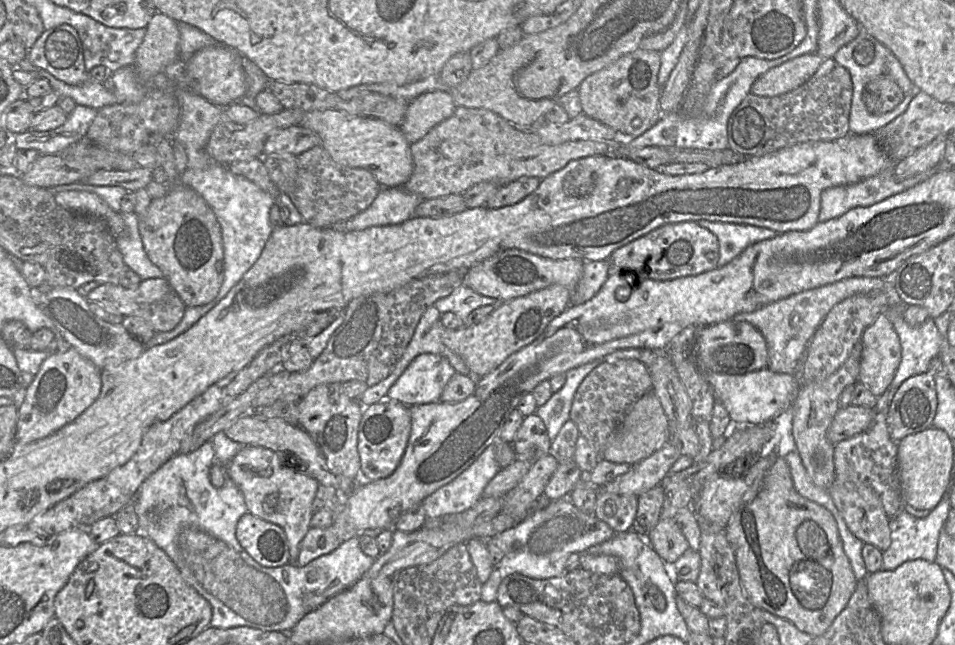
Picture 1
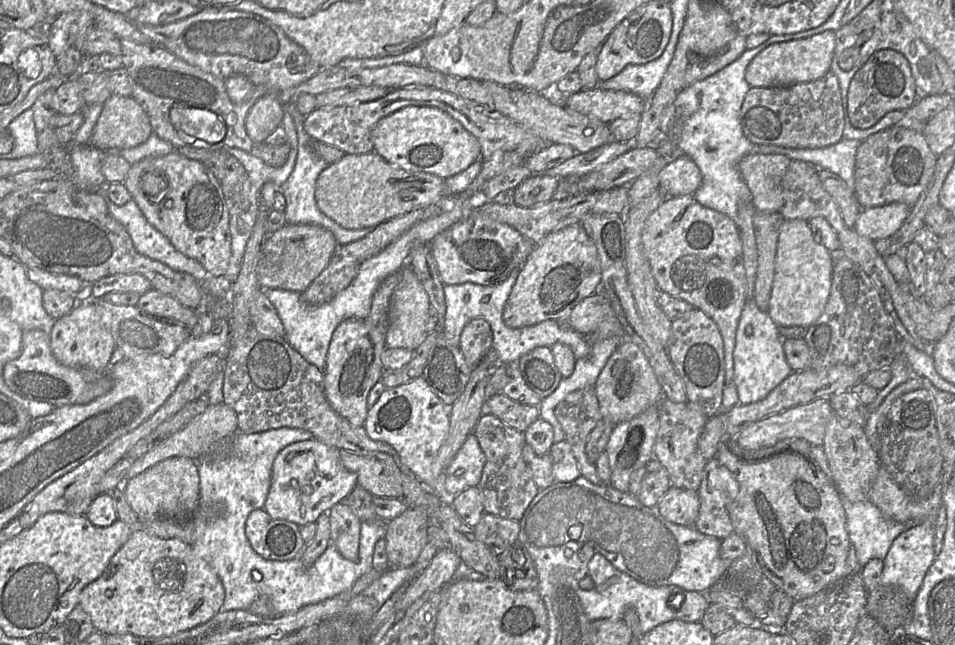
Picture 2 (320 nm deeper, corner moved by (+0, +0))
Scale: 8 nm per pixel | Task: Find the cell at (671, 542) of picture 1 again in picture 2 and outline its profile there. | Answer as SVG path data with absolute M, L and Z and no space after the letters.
M670 486L657 504L660 515L667 521L694 526L699 513L698 491Z

